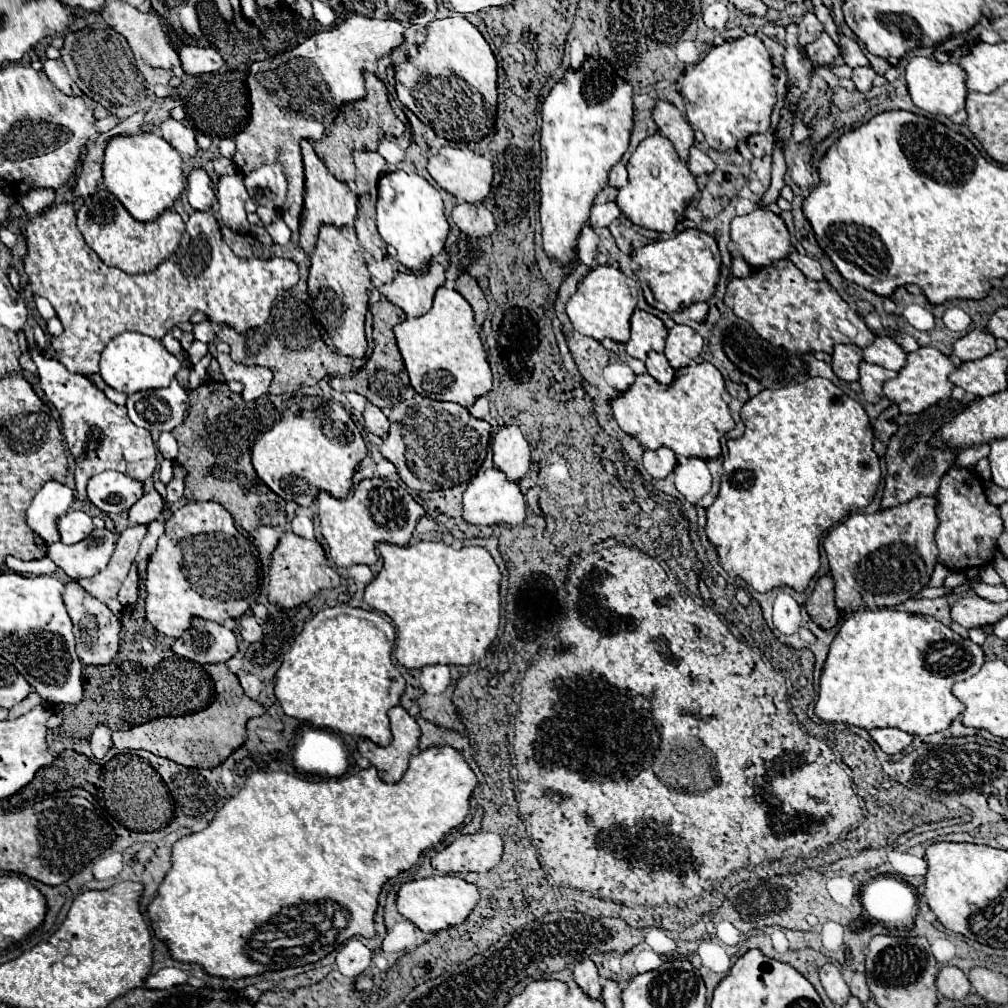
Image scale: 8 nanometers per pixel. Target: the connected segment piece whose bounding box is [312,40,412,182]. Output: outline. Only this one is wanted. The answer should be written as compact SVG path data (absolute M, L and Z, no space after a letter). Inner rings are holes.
M403 40L402 44L398 48L396 48L396 50L393 50L389 55L381 58L378 61L373 61L373 60L368 59L366 62L364 62L364 72L367 71L366 74L364 74L364 78L366 78L366 96L364 96L364 98L362 98L362 100L358 100L358 102L348 102L348 104L344 104L344 106L342 106L342 108L340 108L340 112L338 112L338 116L336 116L336 120L334 120L334 122L332 122L332 126L330 126L330 128L328 128L328 130L326 130L326 132L324 132L324 136L322 136L322 140L312 140L312 146L314 146L314 150L316 150L316 154L318 154L318 156L320 156L320 158L322 158L322 162L324 162L324 164L326 164L326 168L328 168L328 170L330 170L330 172L332 172L332 174L334 174L334 176L336 176L336 178L338 178L338 180L342 180L342 182L348 182L348 180L352 180L352 178L354 178L354 162L352 162L352 152L354 152L354 150L378 150L378 144L380 144L380 140L382 140L382 138L384 138L384 136L398 136L398 138L402 138L402 134L404 134L404 124L406 126L406 131L405 131L406 135L408 135L408 136L410 135L410 137L412 136L412 130L411 130L410 123L403 112L403 105L397 99L395 99L395 96L392 98L393 95L391 95L391 94L389 94L390 102L388 102L388 94L386 94L386 87L387 87L387 89L389 89L388 90L389 93L392 93L390 91L395 90L395 78L394 78L395 67L404 64L404 62L406 62L408 60L408 58L412 58L412 57L410 57L408 55L408 50L407 50L407 47L404 45L404 40ZM390 65L393 66L394 76L392 77L391 80L388 80L389 84L386 84L386 86L384 86L384 82L382 82L382 81L386 81L386 73L388 74L387 77L388 78L390 77L389 76L390 71L388 71L390 69Z

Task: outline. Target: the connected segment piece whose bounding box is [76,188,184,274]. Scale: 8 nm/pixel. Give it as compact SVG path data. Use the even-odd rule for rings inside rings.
M98 190L94 196L84 200L78 214L78 230L82 232L86 244L100 256L106 266L114 266L124 270L126 274L142 274L152 272L160 262L168 260L184 232L184 222L178 212L166 210L154 222L138 222L134 220L126 208L108 192Z

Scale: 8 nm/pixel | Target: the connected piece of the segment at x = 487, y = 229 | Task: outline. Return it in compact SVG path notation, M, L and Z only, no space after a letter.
M458 202L452 210L452 218L456 226L470 238L484 238L496 230L494 216L490 210L484 208L482 202Z

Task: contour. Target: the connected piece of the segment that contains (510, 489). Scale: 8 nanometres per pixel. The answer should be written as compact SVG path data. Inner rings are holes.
M488 468L482 474L478 474L466 488L464 492L464 502L462 502L462 512L464 512L464 520L468 520L470 524L520 524L526 518L526 502L524 496L520 492L518 482L508 480L506 474L498 468Z

